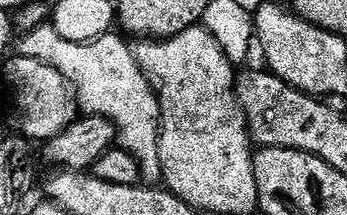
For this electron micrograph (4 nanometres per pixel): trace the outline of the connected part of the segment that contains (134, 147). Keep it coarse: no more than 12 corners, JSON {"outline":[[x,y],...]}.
{"outline":[[45,23],[19,57],[56,67],[112,122],[141,176],[162,175],[158,94],[117,32],[68,43]]}

